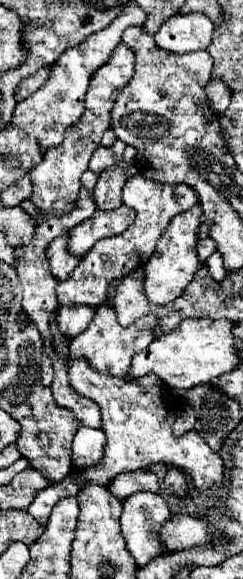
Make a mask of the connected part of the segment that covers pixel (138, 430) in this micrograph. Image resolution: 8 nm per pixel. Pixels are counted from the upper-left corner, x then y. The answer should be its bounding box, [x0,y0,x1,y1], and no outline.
[29,324,223,522]

